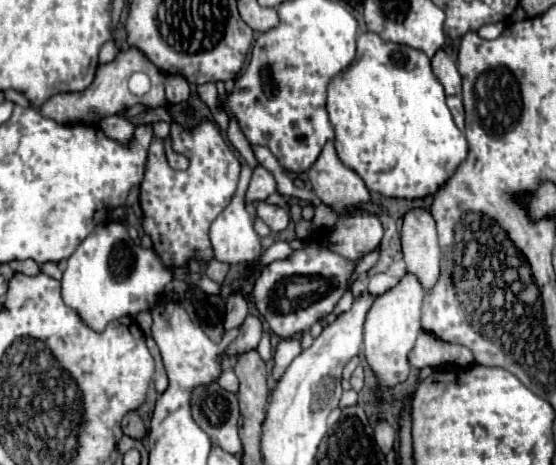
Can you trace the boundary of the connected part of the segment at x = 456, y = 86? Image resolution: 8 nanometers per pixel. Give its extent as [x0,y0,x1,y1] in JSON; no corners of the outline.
[432,49,462,95]

